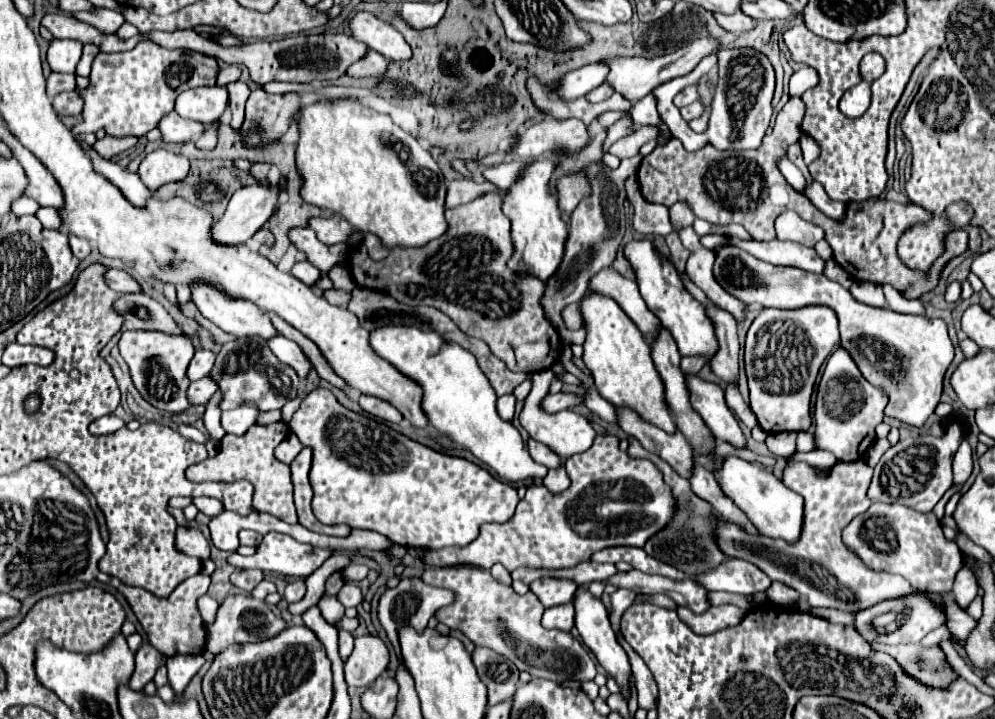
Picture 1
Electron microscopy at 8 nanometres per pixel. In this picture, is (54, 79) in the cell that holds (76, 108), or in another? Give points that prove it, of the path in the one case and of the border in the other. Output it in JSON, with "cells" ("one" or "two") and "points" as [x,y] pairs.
{"cells":"two","points":[[52,99],[58,96],[58,94],[78,90]]}

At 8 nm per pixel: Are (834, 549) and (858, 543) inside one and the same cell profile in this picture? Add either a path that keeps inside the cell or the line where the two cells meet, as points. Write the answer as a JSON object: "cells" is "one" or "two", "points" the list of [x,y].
{"cells":"two","points":[[873,503],[866,512],[856,516],[842,530],[842,542],[868,568],[876,572],[887,572],[902,576],[920,592]]}

